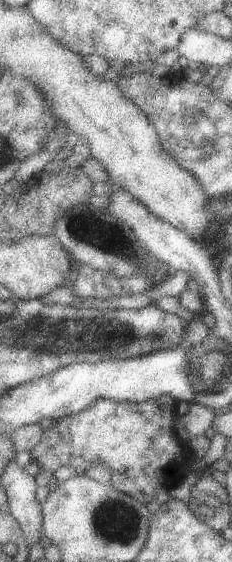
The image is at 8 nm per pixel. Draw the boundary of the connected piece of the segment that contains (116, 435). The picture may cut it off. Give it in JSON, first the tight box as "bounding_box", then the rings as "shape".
{"bounding_box":[44,396,184,504],"shape":[[[161,396],[151,398],[147,403],[135,403],[134,401],[115,401],[102,399],[93,402],[82,412],[65,416],[58,421],[52,430],[47,431],[46,440],[49,443],[44,464],[49,468],[55,468],[65,463],[72,463],[74,467],[81,466],[88,470],[99,464],[112,468],[111,484],[120,492],[140,499],[144,504],[150,504],[158,498],[162,490],[162,479],[168,476],[173,469],[174,462],[180,462],[184,450],[183,440],[177,433],[180,419],[177,415],[177,400],[173,396]]]}

